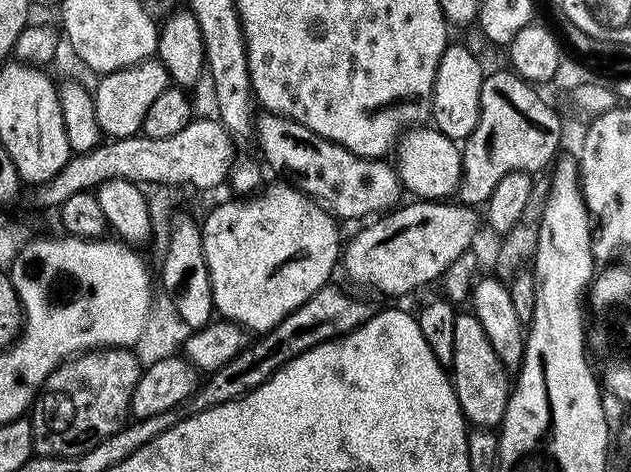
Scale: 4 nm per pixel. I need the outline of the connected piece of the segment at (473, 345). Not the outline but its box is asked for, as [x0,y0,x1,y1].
[450,313,510,429]

